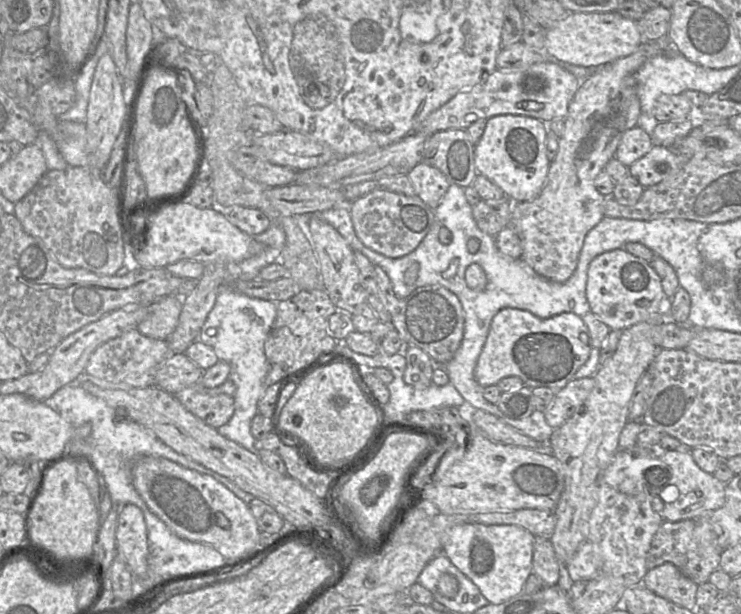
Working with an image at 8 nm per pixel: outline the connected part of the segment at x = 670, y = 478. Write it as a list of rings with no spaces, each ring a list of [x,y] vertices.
[[[675,449],[660,452],[661,460],[667,465],[666,468],[657,469],[656,472],[648,473],[654,467],[648,468],[644,472],[644,479],[654,479],[655,481],[649,482],[661,482],[667,485],[674,485],[678,489],[678,497],[673,502],[664,502],[659,496],[652,496],[652,507],[653,509],[663,518],[664,521],[678,522],[687,519],[696,519],[701,516],[702,513],[706,511],[711,511],[720,508],[725,502],[725,484],[715,478],[712,474],[703,471],[695,463],[690,449]]]

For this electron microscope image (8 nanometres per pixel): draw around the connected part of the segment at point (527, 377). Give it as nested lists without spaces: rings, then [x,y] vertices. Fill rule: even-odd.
[[[503,308],[491,320],[474,376],[482,388],[516,376],[530,389],[548,387],[558,391],[573,379],[576,371],[587,361],[591,348],[588,328],[582,318],[574,313],[540,319],[526,310]]]

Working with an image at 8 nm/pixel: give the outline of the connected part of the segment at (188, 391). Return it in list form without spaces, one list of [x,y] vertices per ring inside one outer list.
[[[199,382],[174,394],[179,402],[192,414],[213,428],[229,421],[234,412],[233,395],[209,395]]]

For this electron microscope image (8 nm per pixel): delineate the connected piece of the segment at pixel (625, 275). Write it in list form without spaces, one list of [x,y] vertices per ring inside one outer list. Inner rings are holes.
[[[623,248],[604,252],[589,263],[586,298],[590,312],[610,330],[622,331],[643,321],[663,323],[659,304],[664,296],[661,280],[651,265]],[[640,299],[648,300],[649,304],[642,307],[636,305]]]

